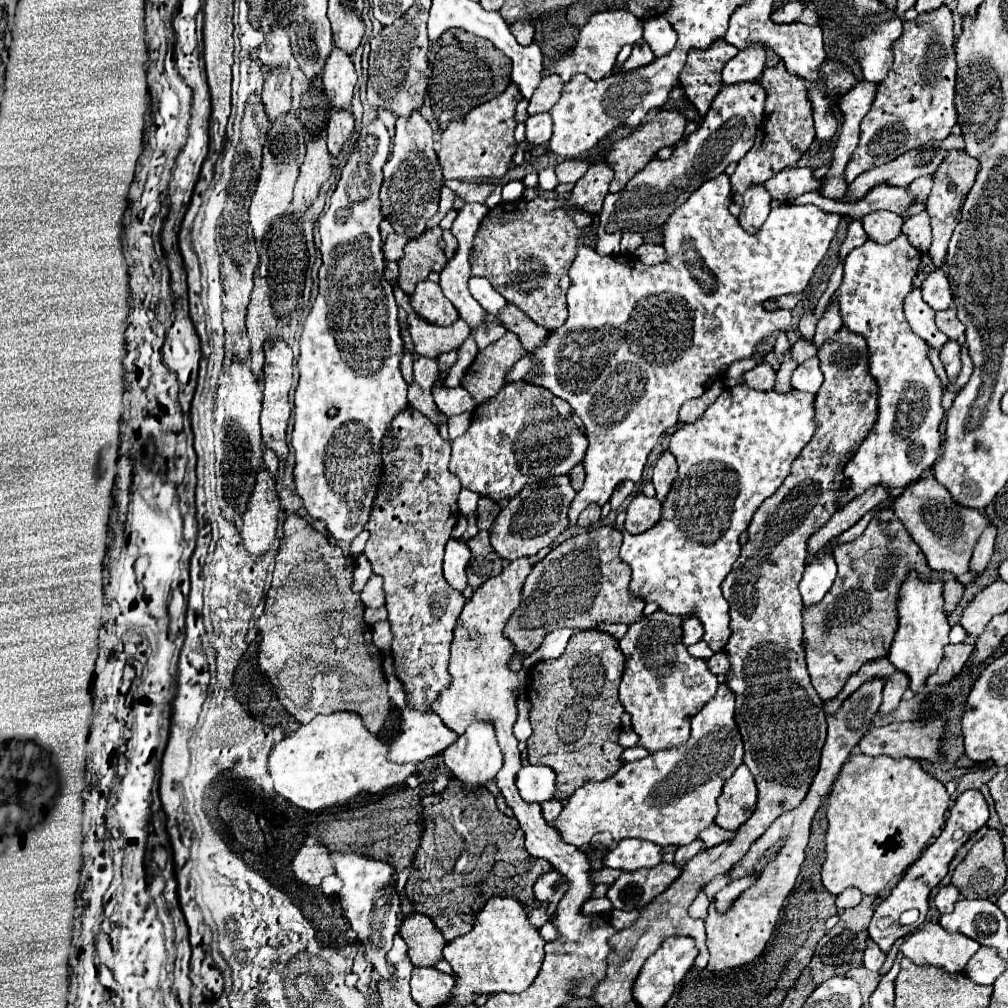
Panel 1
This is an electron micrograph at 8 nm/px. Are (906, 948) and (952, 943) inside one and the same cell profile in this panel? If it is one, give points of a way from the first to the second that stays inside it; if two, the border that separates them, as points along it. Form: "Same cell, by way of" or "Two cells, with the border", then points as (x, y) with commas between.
Same cell, by way of (944, 957)

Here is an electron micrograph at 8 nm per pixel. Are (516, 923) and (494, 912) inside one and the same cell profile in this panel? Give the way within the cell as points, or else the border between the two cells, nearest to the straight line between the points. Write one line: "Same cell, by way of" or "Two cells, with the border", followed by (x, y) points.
Same cell, by way of (505, 921)

